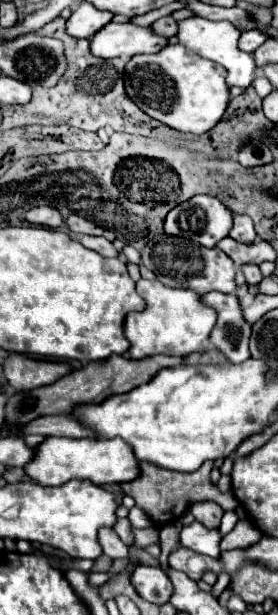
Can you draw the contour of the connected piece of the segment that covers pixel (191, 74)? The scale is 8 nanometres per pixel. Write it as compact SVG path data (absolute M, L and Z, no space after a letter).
M168 45L156 55L132 57L124 71L124 83L128 97L132 97L146 115L182 133L202 135L210 131L222 119L230 103L224 69L190 53L184 45Z

